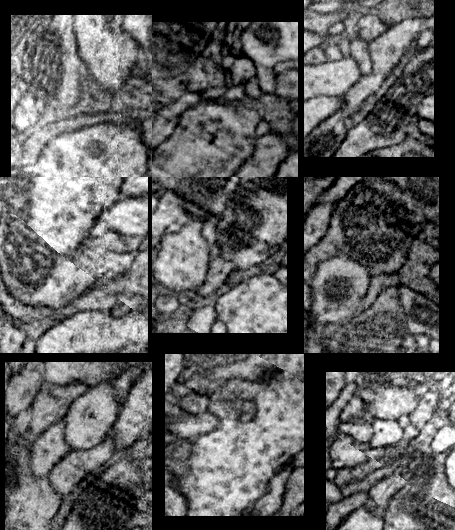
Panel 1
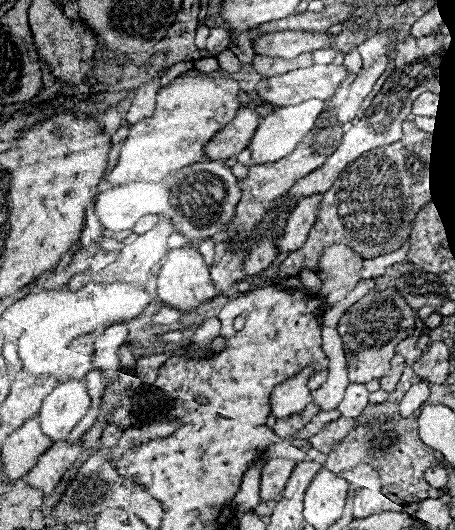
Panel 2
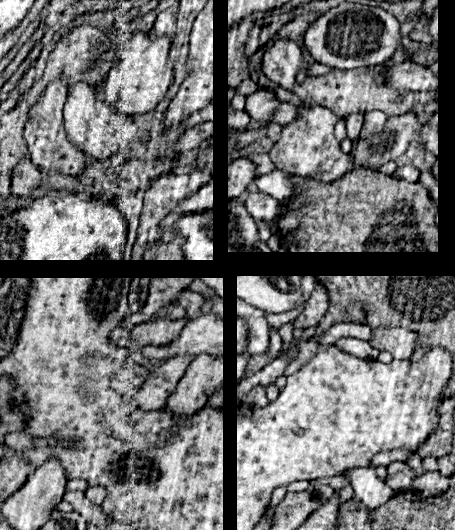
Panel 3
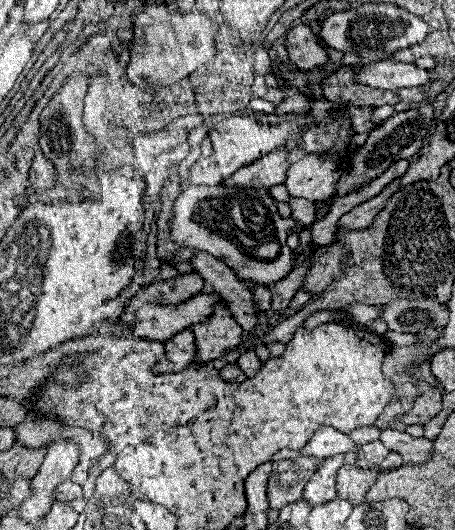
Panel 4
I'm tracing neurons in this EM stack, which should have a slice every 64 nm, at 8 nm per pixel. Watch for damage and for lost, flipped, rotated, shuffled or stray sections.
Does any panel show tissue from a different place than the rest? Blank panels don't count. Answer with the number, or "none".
none

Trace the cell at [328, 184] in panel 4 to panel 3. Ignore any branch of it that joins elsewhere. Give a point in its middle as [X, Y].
[277, 185]

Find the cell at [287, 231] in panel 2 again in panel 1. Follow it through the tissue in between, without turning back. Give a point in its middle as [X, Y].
[315, 225]

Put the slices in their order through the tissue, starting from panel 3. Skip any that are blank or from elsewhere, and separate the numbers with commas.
3, 4, 2, 1

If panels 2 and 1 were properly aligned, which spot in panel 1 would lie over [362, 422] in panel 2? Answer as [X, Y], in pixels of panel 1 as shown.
[390, 461]

